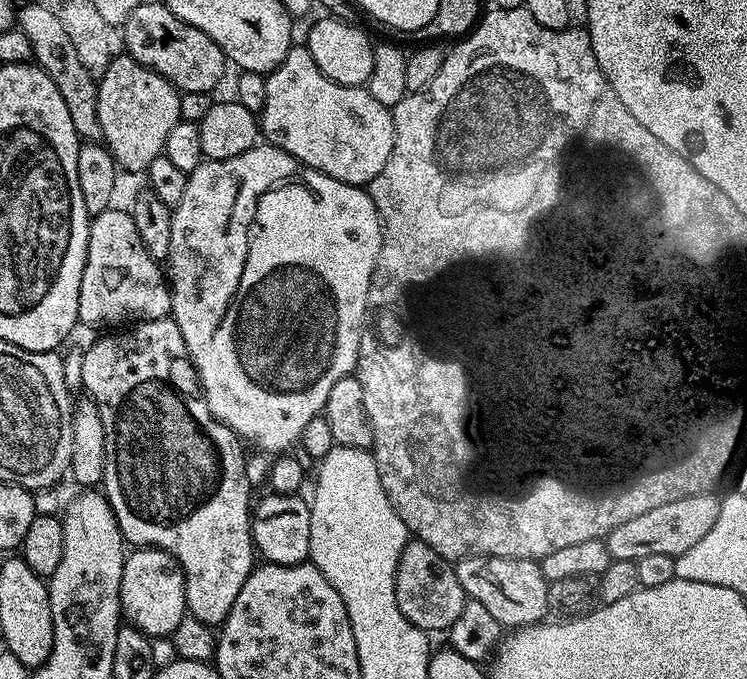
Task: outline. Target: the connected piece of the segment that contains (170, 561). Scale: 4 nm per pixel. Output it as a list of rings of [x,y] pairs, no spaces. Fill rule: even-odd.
[[[136,548],[124,557],[120,610],[123,619],[149,638],[171,637],[186,615],[184,572],[180,564],[161,548]]]

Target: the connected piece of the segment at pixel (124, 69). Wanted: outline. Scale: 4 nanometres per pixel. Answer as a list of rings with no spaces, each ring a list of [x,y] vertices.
[[[121,54],[99,77],[96,101],[101,137],[117,167],[128,172],[147,171],[150,162],[163,153],[167,135],[180,120],[180,92],[156,71]]]

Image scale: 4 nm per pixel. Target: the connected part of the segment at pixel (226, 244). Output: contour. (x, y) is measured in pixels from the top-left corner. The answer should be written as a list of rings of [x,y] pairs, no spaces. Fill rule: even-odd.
[[[257,143],[255,148],[246,150],[246,154],[238,154],[238,158],[229,160],[205,159],[203,164],[199,164],[193,172],[188,173],[186,190],[182,193],[182,202],[178,202],[178,206],[172,209],[170,250],[166,261],[168,287],[172,290],[170,316],[176,321],[178,330],[182,330],[184,341],[190,342],[194,348],[194,354],[188,354],[188,359],[196,367],[196,374],[200,377],[200,387],[204,389],[204,401],[208,403],[212,413],[227,428],[231,428],[241,441],[249,445],[250,443],[257,444],[255,447],[261,453],[287,453],[299,441],[302,430],[306,430],[310,421],[323,413],[326,398],[330,398],[330,389],[334,386],[334,382],[338,382],[338,378],[346,378],[355,373],[356,359],[360,353],[360,334],[366,327],[368,315],[368,291],[383,241],[384,230],[380,215],[374,206],[372,197],[363,187],[338,182],[338,178],[330,178],[318,170],[307,168],[274,144]],[[256,212],[258,212],[258,218],[266,218],[266,226],[270,224],[270,256],[264,256],[264,252],[258,254],[258,266],[254,266],[256,272],[252,272],[252,276],[240,276],[242,258],[244,258],[244,234]],[[206,284],[212,286],[208,298],[204,292]],[[214,284],[230,284],[230,290],[228,286],[224,290],[226,292],[224,298],[214,298],[214,288],[216,288]],[[208,314],[216,314],[214,320],[218,318],[212,340],[208,338]]]

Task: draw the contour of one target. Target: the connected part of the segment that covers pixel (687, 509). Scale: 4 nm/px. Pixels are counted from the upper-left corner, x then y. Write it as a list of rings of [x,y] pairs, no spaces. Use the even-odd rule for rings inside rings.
[[[703,492],[697,496],[678,498],[674,502],[666,502],[666,506],[654,506],[654,510],[646,510],[646,514],[638,514],[638,518],[630,518],[630,522],[622,522],[622,526],[614,526],[606,538],[606,543],[613,560],[641,560],[646,554],[670,554],[678,557],[686,554],[690,546],[694,546],[718,522],[720,500],[715,495]]]

